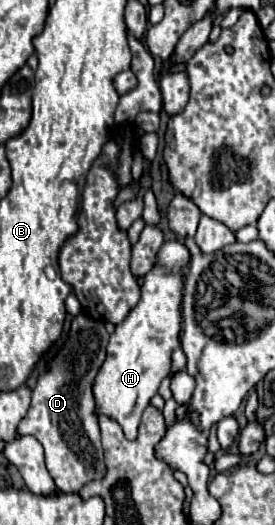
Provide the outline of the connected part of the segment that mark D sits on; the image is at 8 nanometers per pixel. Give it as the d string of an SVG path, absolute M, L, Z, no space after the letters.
M84 314L76 316L58 358L52 360L48 374L38 378L38 384L32 392L30 410L16 430L18 438L34 436L44 446L46 468L58 490L64 494L78 494L86 482L100 480L106 474L98 416L94 414L92 396L92 382L106 358L106 346L108 332L104 324Z

